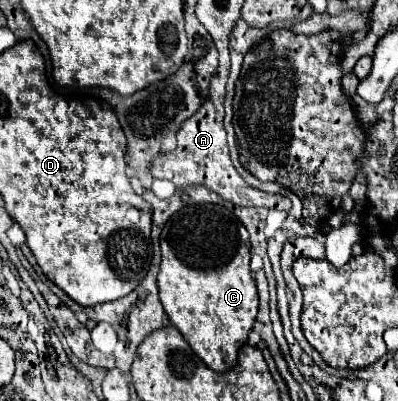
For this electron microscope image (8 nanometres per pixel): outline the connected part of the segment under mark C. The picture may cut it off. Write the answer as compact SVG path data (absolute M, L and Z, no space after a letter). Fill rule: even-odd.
M187 205L177 211L161 233L161 267L157 275L159 299L171 323L181 331L191 349L217 373L229 371L237 363L237 351L247 343L247 335L255 323L259 295L253 273L249 269L249 233L243 223L221 205Z

